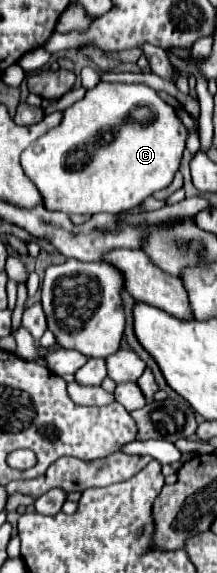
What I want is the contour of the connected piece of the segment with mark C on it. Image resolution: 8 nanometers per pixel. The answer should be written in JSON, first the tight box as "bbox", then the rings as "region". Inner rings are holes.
{"bbox":[20,83,188,213],"region":[[[104,83],[64,109],[64,119],[44,137],[36,139],[20,157],[24,173],[44,197],[44,207],[64,213],[120,213],[134,209],[154,191],[168,187],[180,167],[188,129],[174,107],[164,103],[158,93],[144,83]]]}

